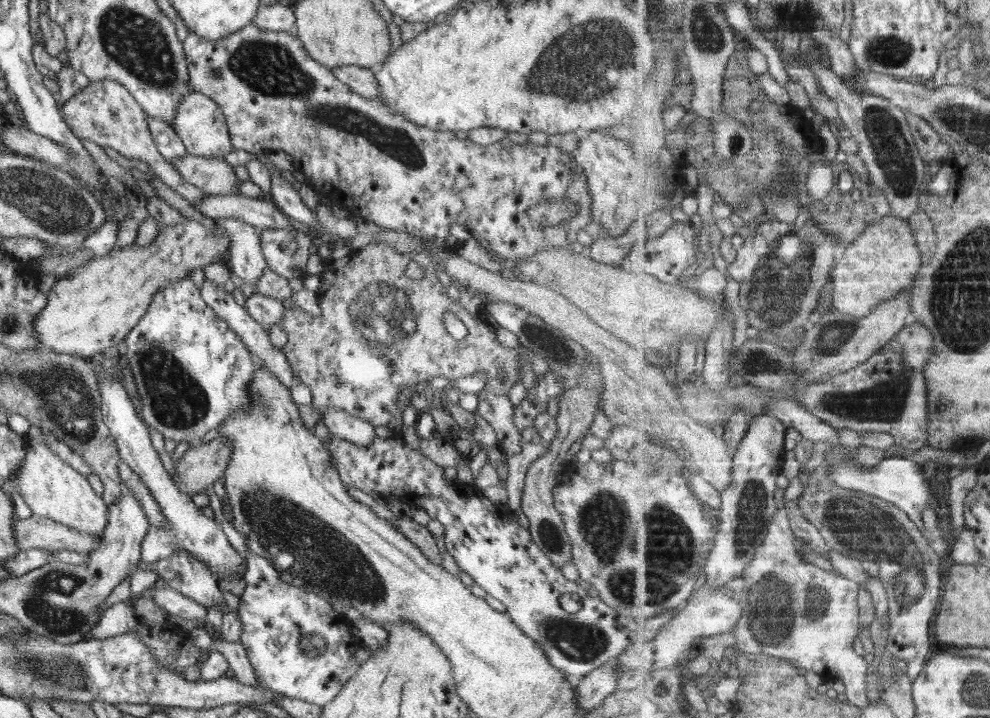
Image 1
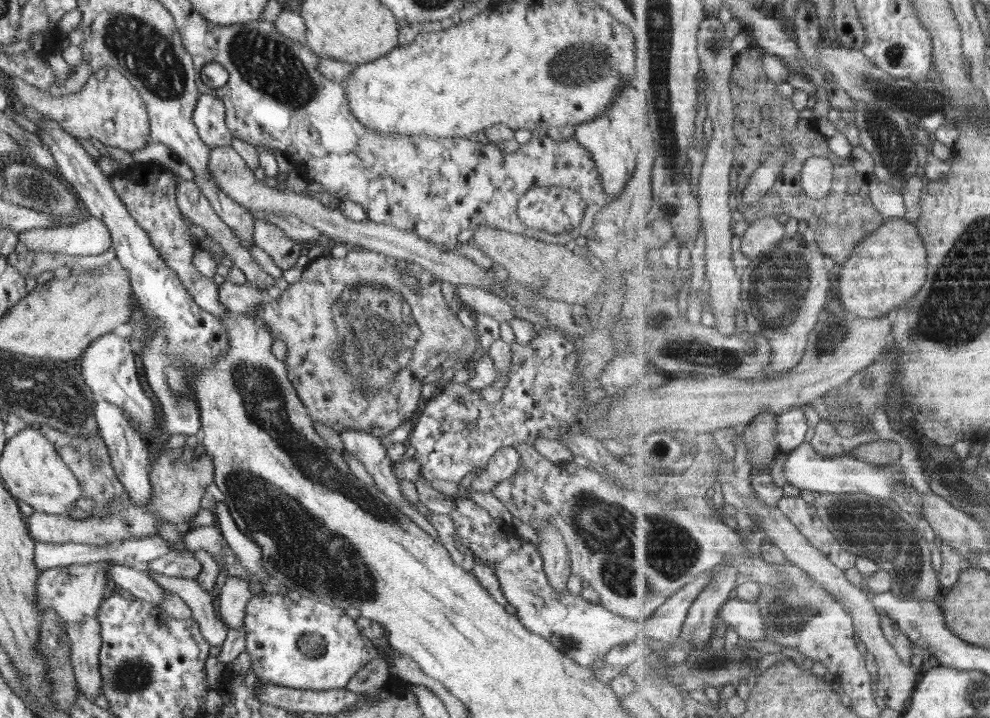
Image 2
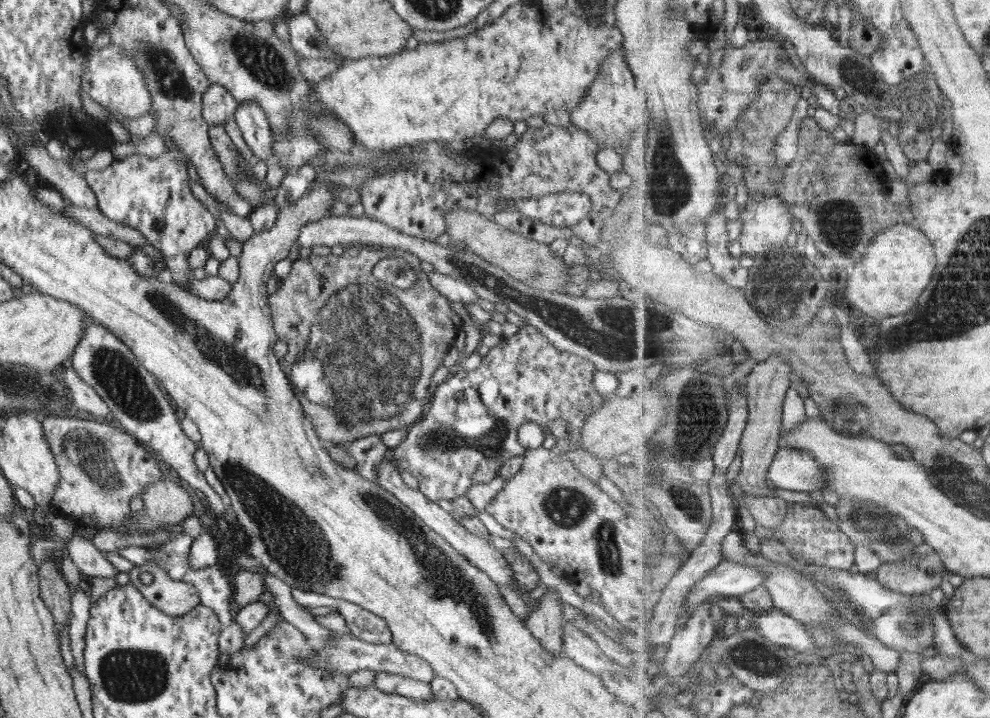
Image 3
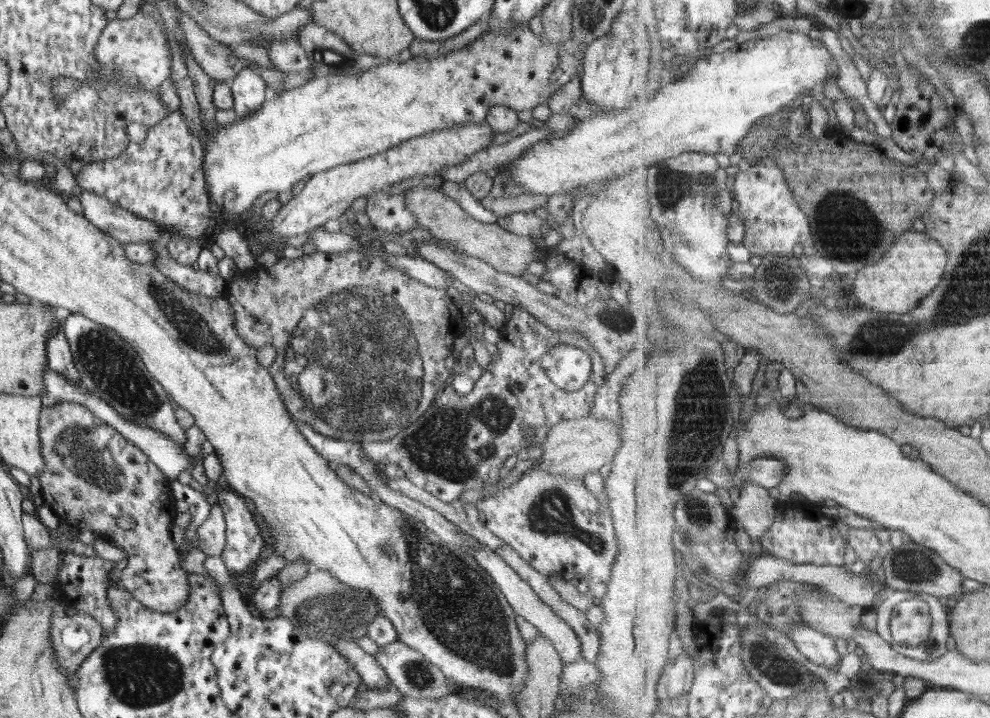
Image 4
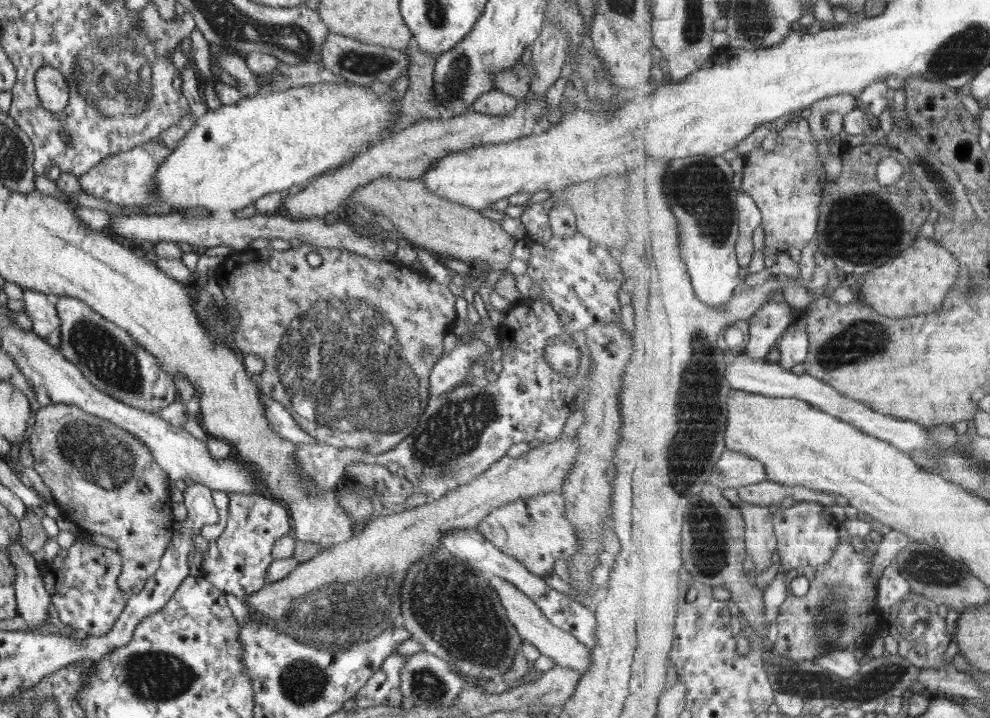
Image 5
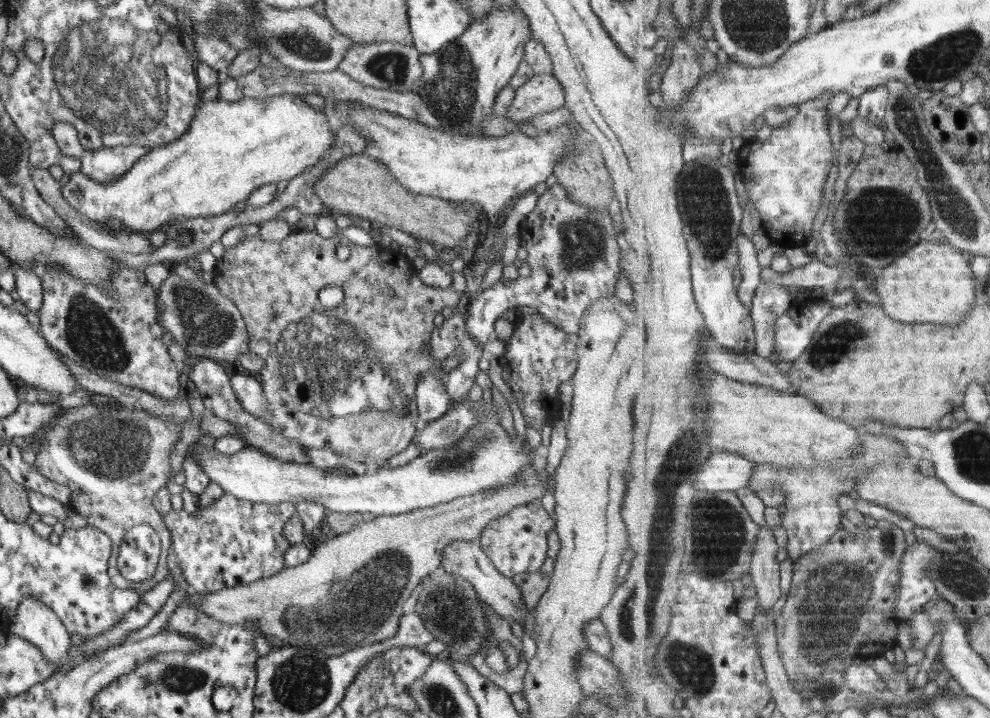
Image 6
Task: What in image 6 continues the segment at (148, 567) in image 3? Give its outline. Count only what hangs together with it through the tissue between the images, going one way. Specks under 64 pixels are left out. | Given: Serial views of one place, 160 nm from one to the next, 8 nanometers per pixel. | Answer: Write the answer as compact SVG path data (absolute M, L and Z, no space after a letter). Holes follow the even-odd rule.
M93 405L81 407L62 408L54 422L41 427L32 438L41 439L40 451L35 453L32 464L39 474L49 480L65 485L70 490L69 504L77 514L86 519L89 527L98 528L110 540L110 555L107 562L107 575L109 581L118 588L133 590L137 595L149 591L149 580L133 583L119 575L116 566L118 546L123 533L132 526L146 524L157 534L160 540L160 555L151 586L165 580L167 577L167 550L170 548L170 534L162 521L162 516L151 505L151 497L157 490L163 488L169 481L169 452L179 440L180 424L155 416L147 411L129 410L120 406L117 409L101 409Z

